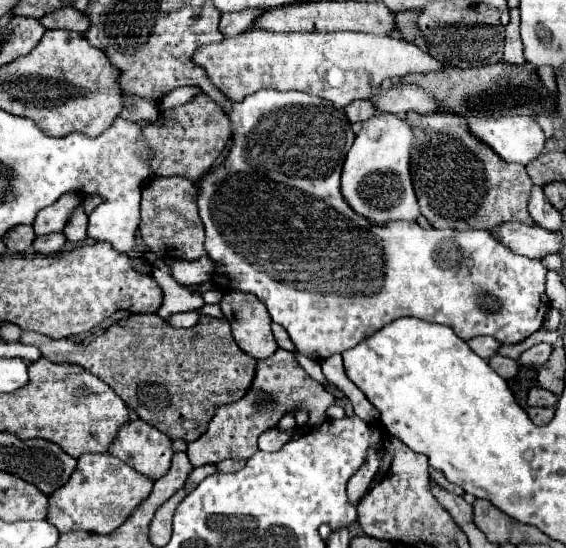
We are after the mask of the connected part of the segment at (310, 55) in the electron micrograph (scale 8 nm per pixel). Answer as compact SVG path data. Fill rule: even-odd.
M246 30L216 44L200 46L192 62L206 70L210 82L232 102L244 100L262 88L300 90L330 100L344 108L352 100L364 100L380 88L384 80L398 80L412 72L432 72L442 68L438 60L410 42L368 32L268 32Z

